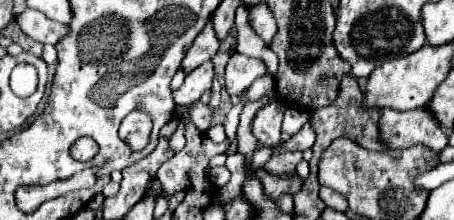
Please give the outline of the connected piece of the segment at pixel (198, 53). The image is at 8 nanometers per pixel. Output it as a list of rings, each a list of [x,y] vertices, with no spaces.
[[[207,22],[205,30],[201,30],[199,38],[193,42],[193,46],[189,48],[189,52],[185,54],[185,60],[183,60],[183,68],[185,72],[189,74],[193,68],[197,68],[199,64],[211,60],[219,50],[219,38],[217,38],[217,32],[213,30],[213,24]]]

